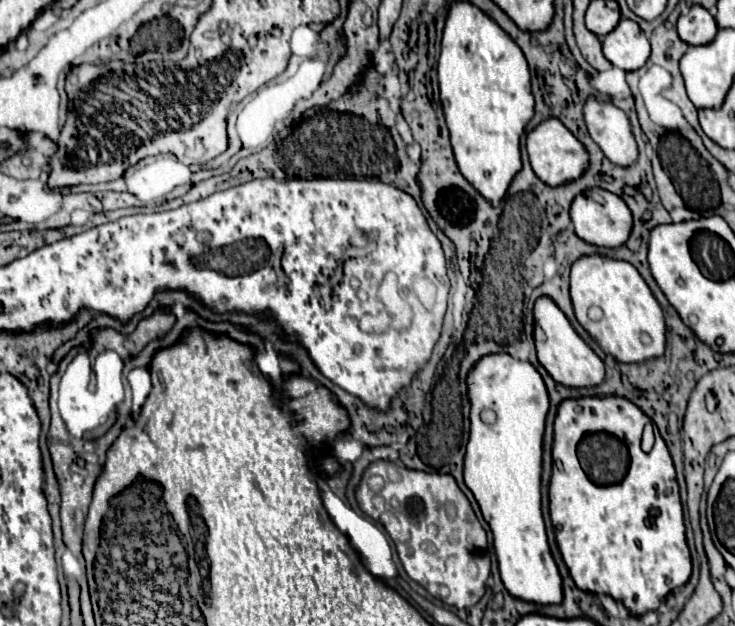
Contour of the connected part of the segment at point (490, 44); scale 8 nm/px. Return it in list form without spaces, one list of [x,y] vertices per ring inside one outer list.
[[[454,2],[450,6],[441,38],[438,82],[440,102],[450,130],[458,168],[464,174],[464,178],[468,178],[484,198],[488,198],[494,206],[498,206],[498,202],[506,196],[512,178],[522,168],[520,134],[524,132],[528,120],[534,116],[530,72],[528,62],[524,60],[524,52],[520,52],[518,44],[490,16],[484,16],[480,8],[476,8],[470,2]]]

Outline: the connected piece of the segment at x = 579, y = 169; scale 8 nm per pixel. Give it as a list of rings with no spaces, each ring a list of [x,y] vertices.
[[[548,118],[540,122],[528,136],[526,136],[526,150],[530,156],[532,170],[540,180],[548,186],[560,186],[564,182],[576,180],[584,174],[588,166],[588,152],[586,148],[574,138],[574,134],[556,118]]]

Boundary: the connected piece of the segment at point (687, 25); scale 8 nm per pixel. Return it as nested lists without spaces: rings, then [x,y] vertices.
[[[700,4],[690,6],[690,10],[678,18],[676,28],[678,28],[678,36],[680,36],[686,44],[694,44],[694,46],[712,42],[714,36],[716,36],[716,32],[718,32],[716,20],[714,20],[712,14],[710,14],[704,6],[700,6]]]

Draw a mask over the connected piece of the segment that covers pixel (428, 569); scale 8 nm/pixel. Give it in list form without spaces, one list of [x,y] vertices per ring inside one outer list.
[[[376,460],[356,486],[356,502],[364,514],[380,522],[396,544],[406,574],[436,600],[456,608],[474,606],[486,592],[490,552],[486,530],[478,522],[454,476],[410,470],[400,460]]]

